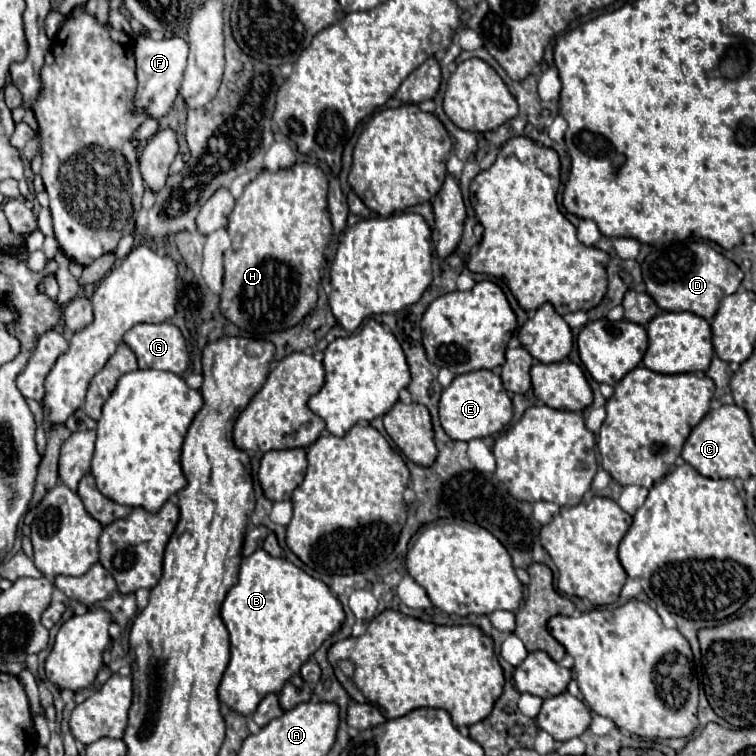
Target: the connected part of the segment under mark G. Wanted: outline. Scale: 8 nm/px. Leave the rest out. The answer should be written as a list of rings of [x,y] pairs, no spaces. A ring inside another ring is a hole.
[[[172,322],[138,324],[124,334],[124,342],[134,350],[140,368],[182,374],[188,366],[184,336]]]

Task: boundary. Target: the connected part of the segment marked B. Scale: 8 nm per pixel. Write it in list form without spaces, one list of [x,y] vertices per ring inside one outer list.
[[[258,548],[252,556],[242,560],[240,580],[228,592],[222,604],[222,620],[230,632],[232,656],[218,688],[220,700],[230,710],[236,710],[240,714],[252,714],[266,694],[278,694],[282,686],[294,674],[298,674],[302,664],[322,646],[322,642],[342,628],[344,618],[346,616],[340,600],[330,592],[330,588],[324,582],[308,576],[302,568],[294,566],[286,558],[274,558],[262,548]]]

